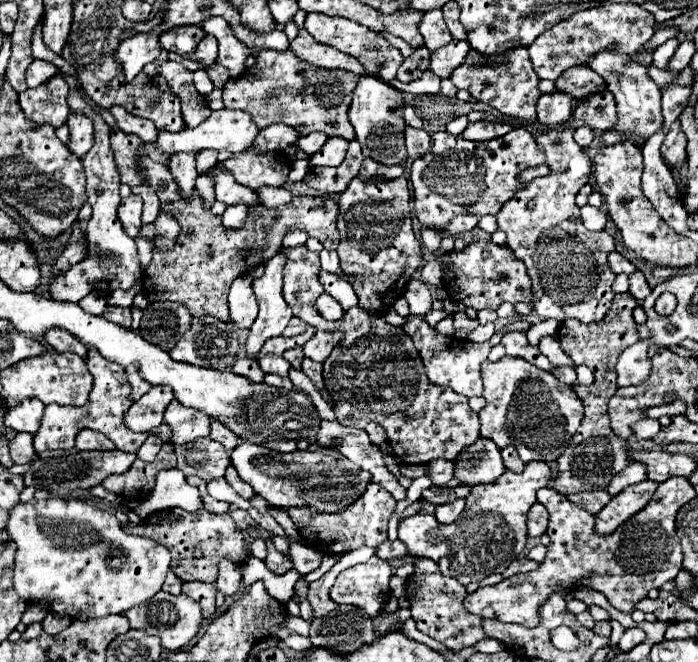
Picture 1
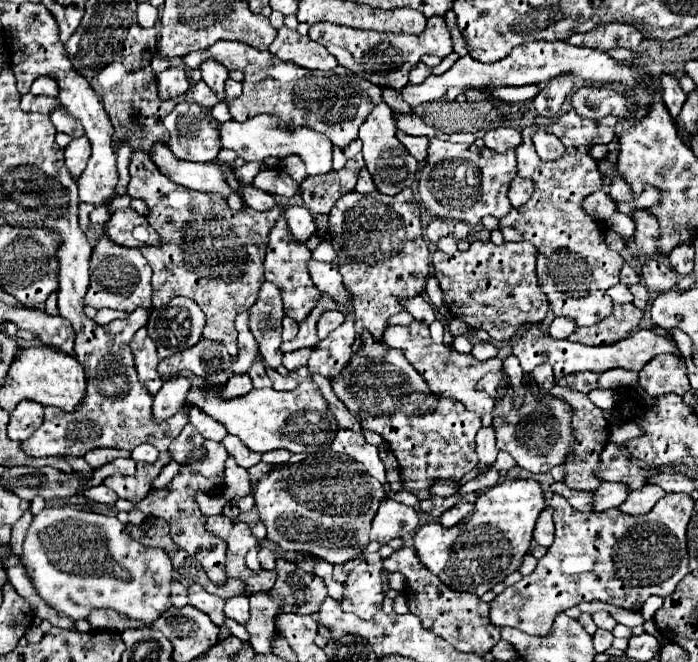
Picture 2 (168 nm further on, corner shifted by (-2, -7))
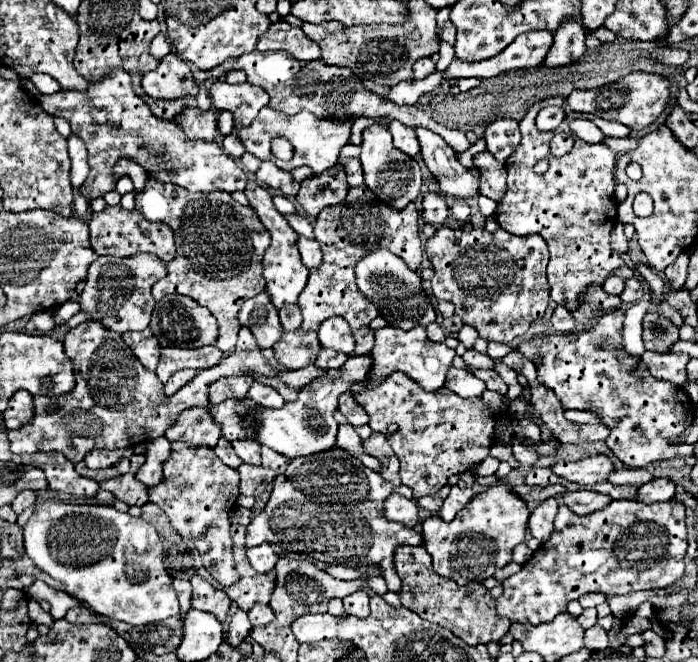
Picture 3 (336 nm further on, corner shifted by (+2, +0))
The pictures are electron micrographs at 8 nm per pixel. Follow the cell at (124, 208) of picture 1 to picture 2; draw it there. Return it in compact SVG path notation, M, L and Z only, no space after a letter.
M133 208L115 210L105 224L105 232L117 244L131 248L139 248L143 244L159 244L159 236L155 230L151 230L147 218Z

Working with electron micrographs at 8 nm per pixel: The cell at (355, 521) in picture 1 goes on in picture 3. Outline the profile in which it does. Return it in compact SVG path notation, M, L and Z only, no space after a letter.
M391 495L385 501L385 515L391 521L399 521L407 527L415 527L417 525L417 503L413 503L411 499L403 497L403 495Z

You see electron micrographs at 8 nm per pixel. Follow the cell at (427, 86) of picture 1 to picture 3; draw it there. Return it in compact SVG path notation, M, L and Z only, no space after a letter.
M285 21L273 23L257 41L257 51L285 51L299 61L319 59L319 47L305 37L301 27L293 27Z

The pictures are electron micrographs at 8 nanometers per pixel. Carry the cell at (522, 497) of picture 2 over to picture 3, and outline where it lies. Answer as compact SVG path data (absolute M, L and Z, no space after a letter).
M503 481L491 485L485 493L475 495L463 513L459 513L459 517L455 517L451 523L445 523L439 515L425 519L423 539L429 555L433 557L435 573L453 579L459 585L481 583L497 569L511 563L513 547L525 539L527 521L527 503L511 493Z

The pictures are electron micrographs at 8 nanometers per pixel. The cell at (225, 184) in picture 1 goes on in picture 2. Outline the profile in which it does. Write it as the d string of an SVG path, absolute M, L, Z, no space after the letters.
M155 142L149 156L157 164L159 172L169 180L173 180L175 184L181 184L189 190L197 190L205 194L219 194L223 198L231 194L231 186L227 184L227 178L225 178L227 174L233 172L229 164L215 164L215 162L195 164L195 162L175 160L167 144L163 142Z

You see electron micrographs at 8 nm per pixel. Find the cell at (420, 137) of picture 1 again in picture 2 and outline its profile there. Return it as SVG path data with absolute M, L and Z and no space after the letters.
M397 132L401 144L407 148L407 152L417 160L417 162L423 162L425 156L427 156L427 148L429 148L429 140L423 138L423 136L409 136L405 132Z

